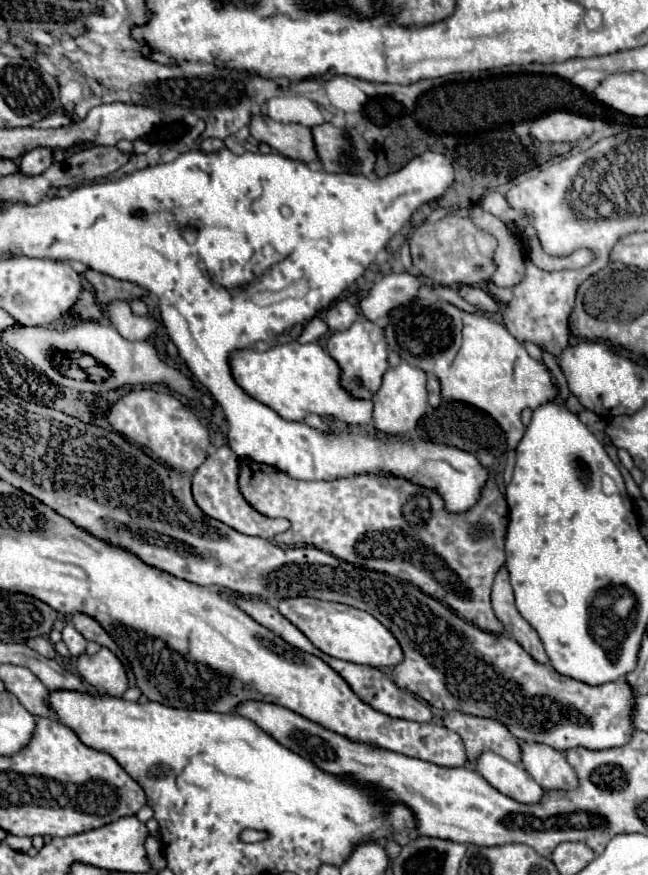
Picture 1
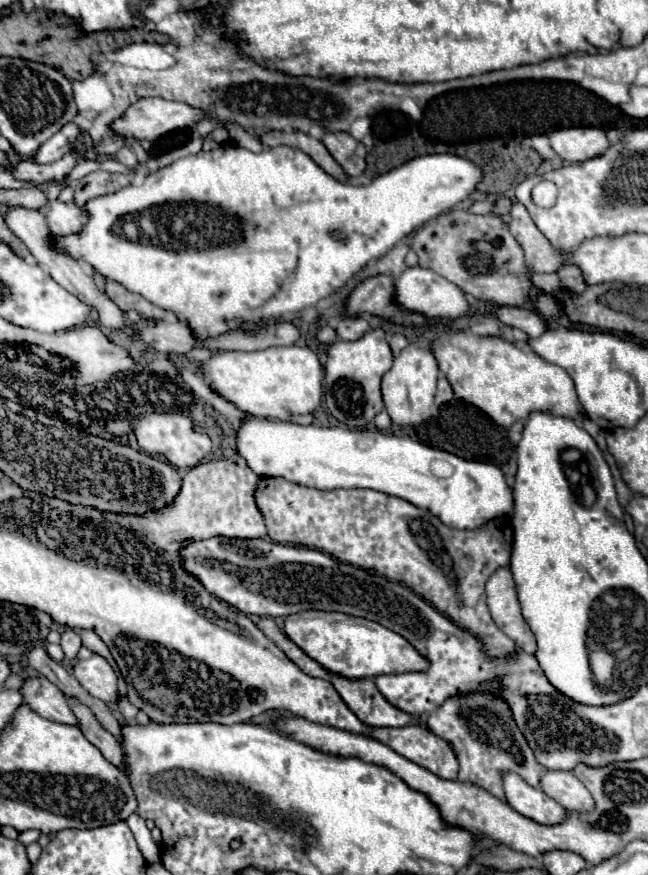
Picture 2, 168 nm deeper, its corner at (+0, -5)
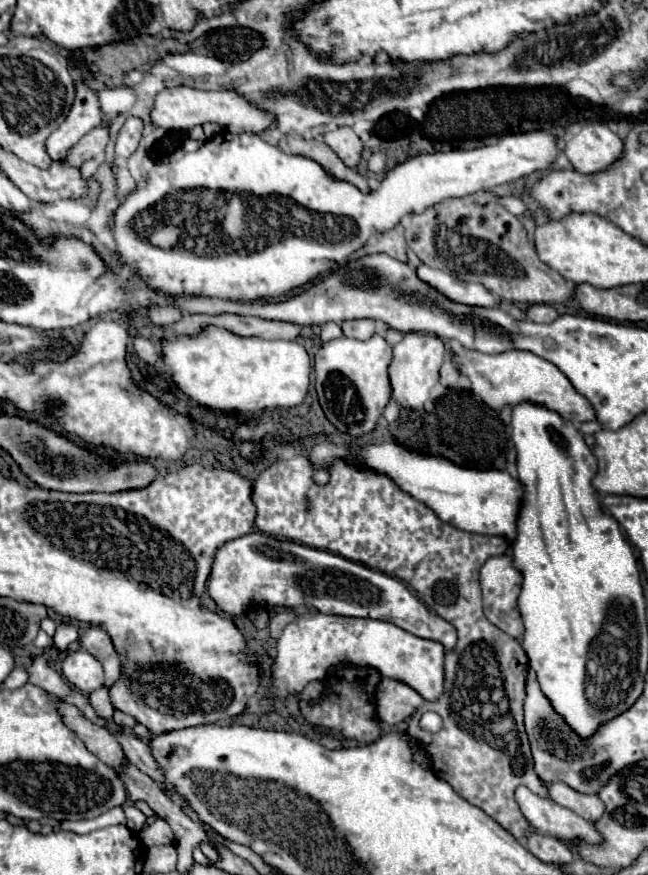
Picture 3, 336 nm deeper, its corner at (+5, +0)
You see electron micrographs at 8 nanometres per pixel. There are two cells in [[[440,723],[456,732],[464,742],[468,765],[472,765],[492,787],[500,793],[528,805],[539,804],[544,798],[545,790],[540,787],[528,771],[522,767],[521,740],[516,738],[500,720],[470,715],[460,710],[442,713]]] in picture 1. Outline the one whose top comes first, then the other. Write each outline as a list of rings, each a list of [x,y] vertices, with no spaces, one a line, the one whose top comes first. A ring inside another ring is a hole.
[[[460,710],[442,713],[440,723],[456,732],[464,742],[468,765],[474,766],[476,759],[485,751],[493,751],[509,763],[521,765],[521,740],[516,738],[500,720],[470,715]]]
[[[491,750],[479,755],[473,767],[492,787],[514,801],[533,805],[541,803],[544,798],[545,790],[522,765],[509,763]]]

